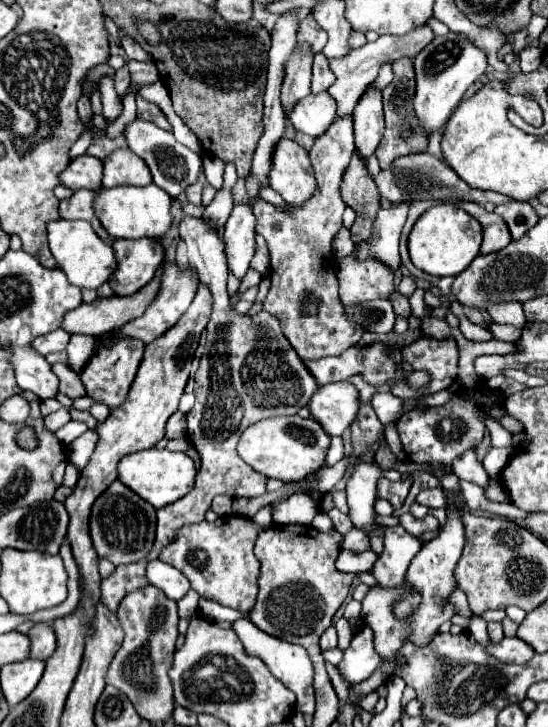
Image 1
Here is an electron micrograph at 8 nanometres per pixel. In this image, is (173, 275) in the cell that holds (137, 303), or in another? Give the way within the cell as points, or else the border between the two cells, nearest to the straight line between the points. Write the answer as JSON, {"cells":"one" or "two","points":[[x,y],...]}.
{"cells":"two","points":[[116,332],[123,325],[127,325],[129,321],[141,317],[148,309],[148,306],[158,297],[163,276],[161,268]]}

